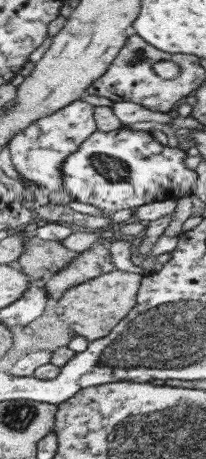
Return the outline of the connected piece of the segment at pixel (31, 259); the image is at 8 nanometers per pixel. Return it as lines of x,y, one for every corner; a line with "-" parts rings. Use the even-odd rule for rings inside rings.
30,234
25,240
23,251
17,258
21,271
34,279
50,278
70,264
78,252
68,250
61,241
42,240

